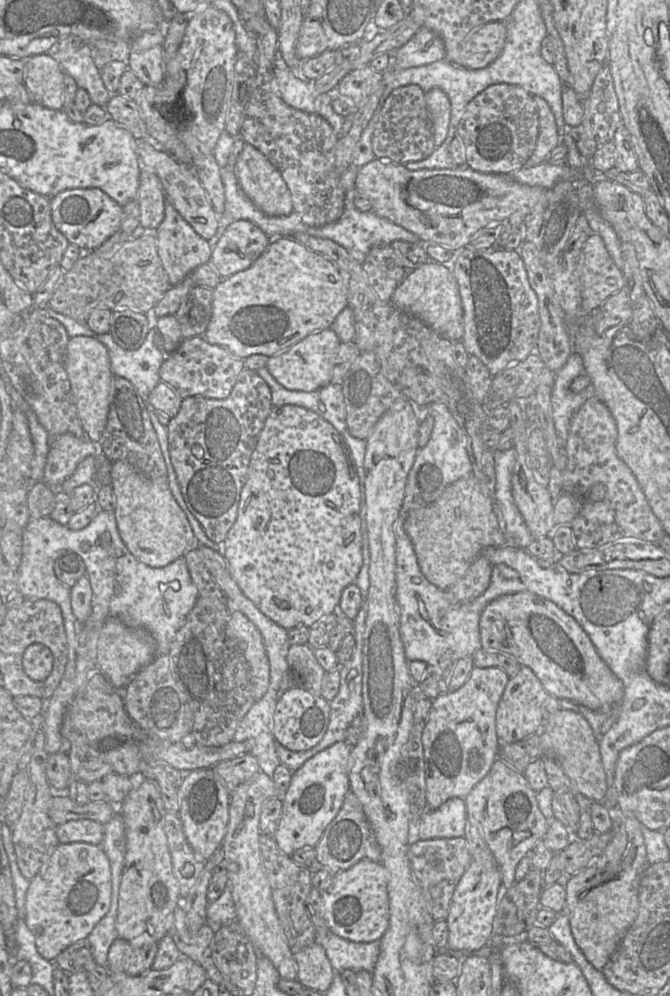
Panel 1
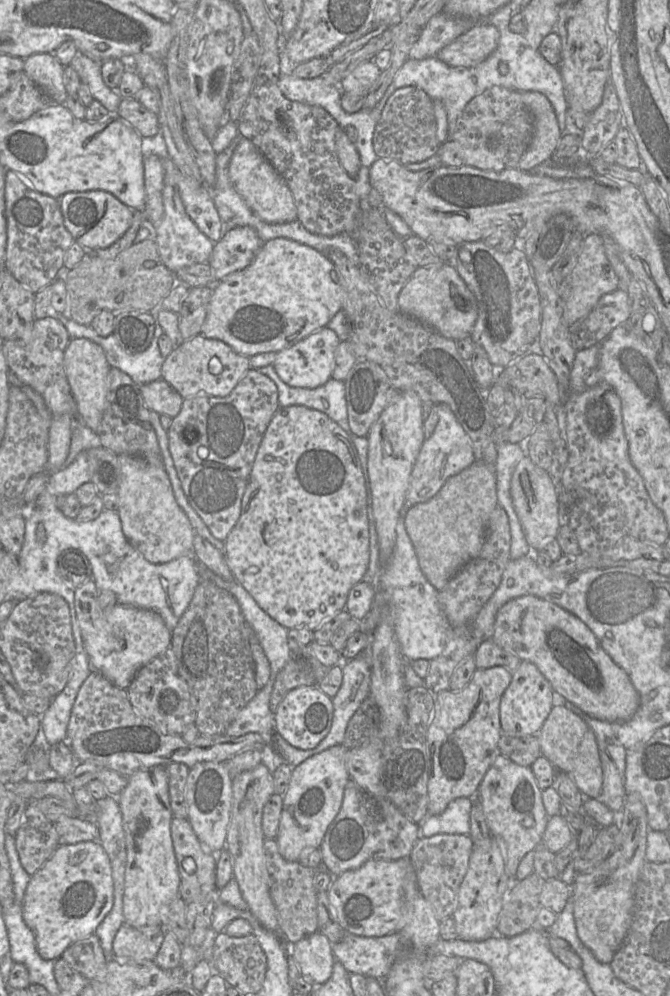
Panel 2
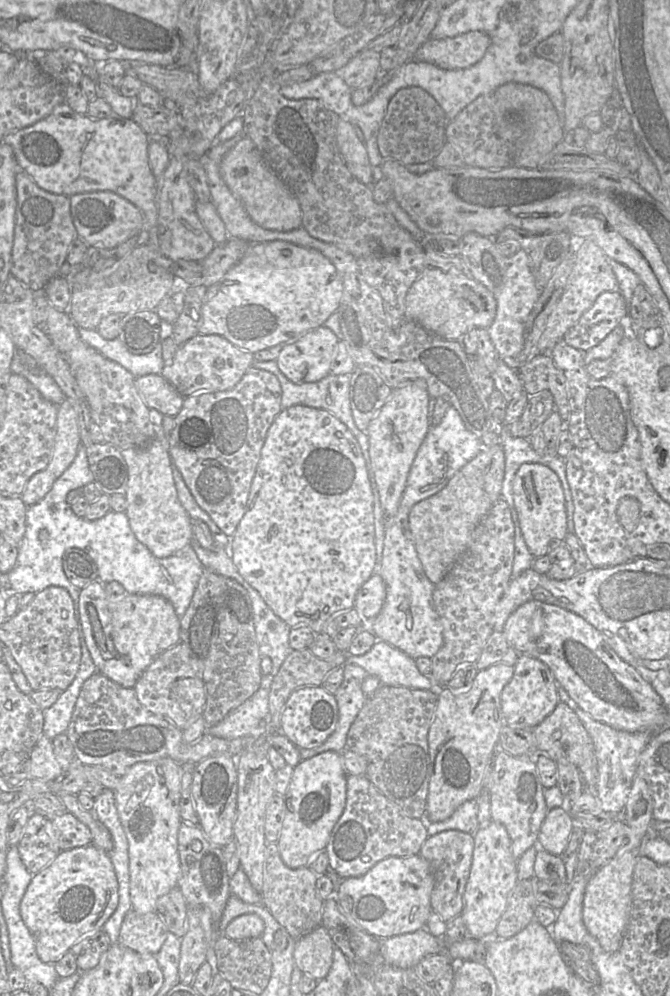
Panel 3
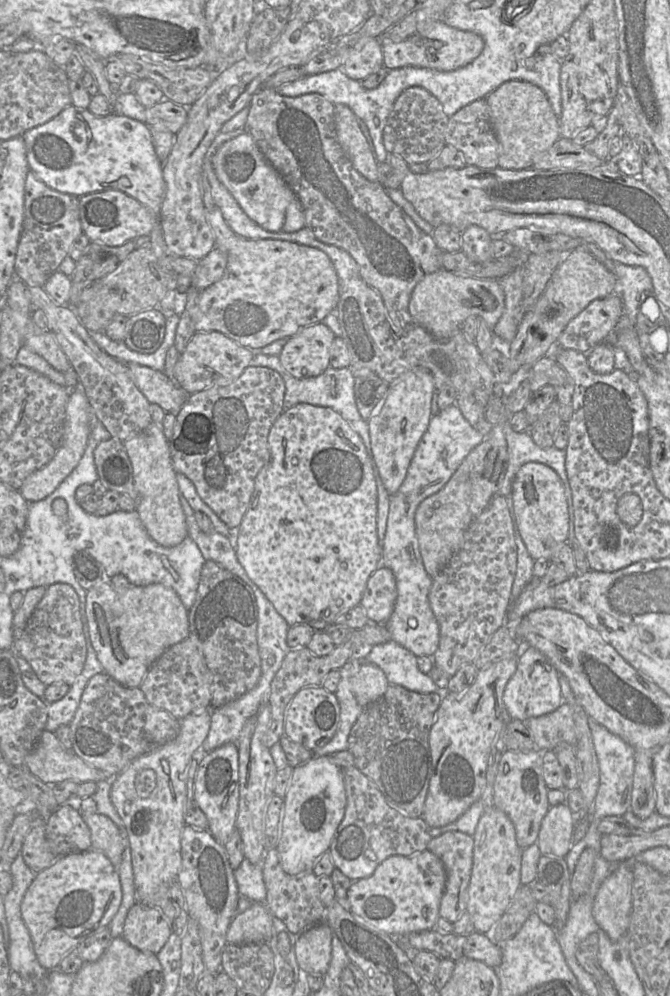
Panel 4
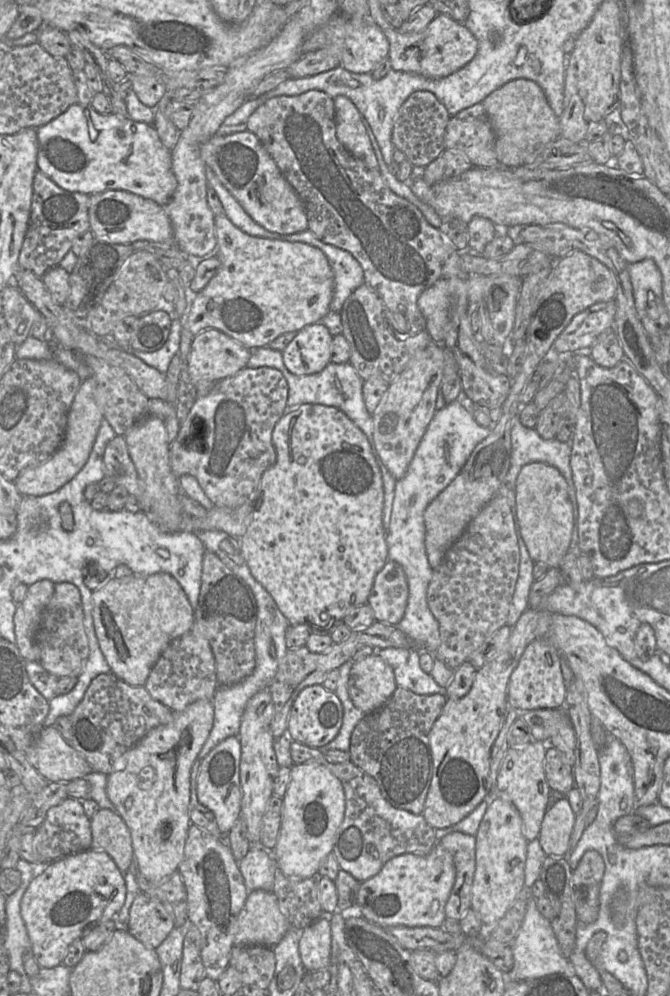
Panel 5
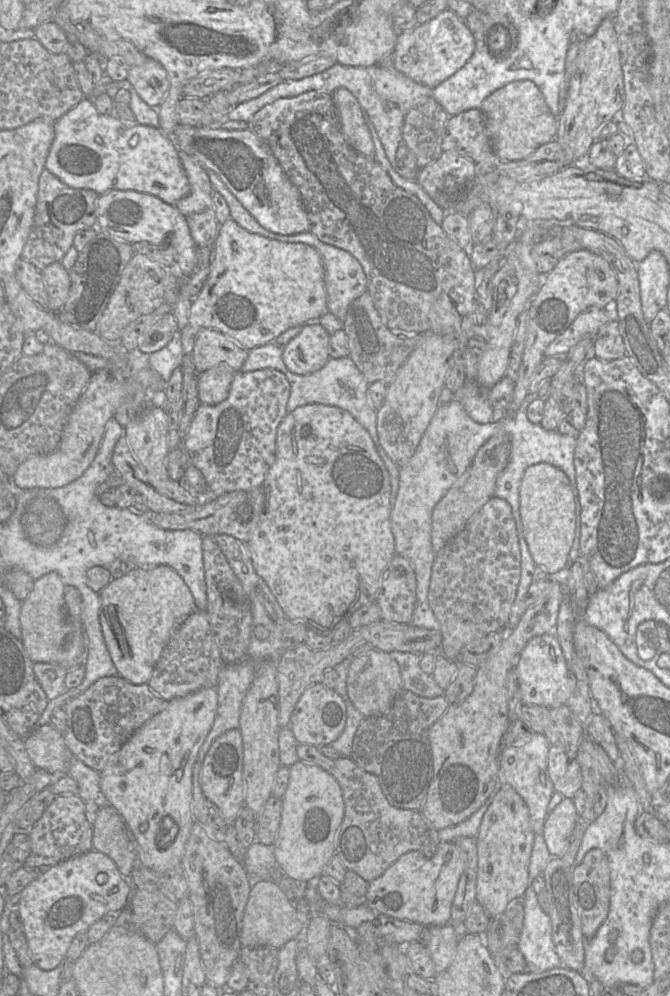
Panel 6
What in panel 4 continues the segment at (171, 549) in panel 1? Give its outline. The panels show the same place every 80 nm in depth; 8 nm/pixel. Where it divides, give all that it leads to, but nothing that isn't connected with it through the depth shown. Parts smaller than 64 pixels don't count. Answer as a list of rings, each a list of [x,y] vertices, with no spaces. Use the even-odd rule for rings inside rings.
[[[152,422],[147,429],[123,443],[132,464],[138,493],[135,511],[149,536],[161,546],[170,548],[179,545],[189,533],[168,442],[163,433],[163,424],[158,426]]]

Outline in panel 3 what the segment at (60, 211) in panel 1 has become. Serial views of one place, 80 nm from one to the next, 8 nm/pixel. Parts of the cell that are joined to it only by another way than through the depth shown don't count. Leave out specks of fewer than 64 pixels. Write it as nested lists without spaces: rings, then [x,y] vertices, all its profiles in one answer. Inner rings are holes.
[[[96,191],[70,196],[70,209],[73,224],[87,245],[112,249],[143,230],[142,212],[128,200],[110,191]]]

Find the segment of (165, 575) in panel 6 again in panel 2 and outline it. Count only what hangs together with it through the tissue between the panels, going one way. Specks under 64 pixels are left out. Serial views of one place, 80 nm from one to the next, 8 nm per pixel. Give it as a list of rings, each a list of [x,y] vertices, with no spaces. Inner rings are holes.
[[[93,579],[75,589],[74,603],[83,645],[94,670],[106,677],[116,687],[128,689],[139,669],[171,646],[172,631],[167,628],[163,618],[152,610],[121,604],[112,609],[102,609],[98,603],[99,593]]]

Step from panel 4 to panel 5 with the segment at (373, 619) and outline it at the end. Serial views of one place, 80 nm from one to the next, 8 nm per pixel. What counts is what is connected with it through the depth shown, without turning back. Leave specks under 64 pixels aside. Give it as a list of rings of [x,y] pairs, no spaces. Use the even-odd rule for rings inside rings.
[[[388,560],[375,576],[367,604],[371,606],[376,621],[398,625],[405,614],[408,595],[402,566]]]

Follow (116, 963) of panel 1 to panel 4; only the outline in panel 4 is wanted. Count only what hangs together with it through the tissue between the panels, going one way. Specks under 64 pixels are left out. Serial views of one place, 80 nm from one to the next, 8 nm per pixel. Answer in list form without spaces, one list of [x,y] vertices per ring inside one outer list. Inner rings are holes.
[[[136,901],[126,916],[122,937],[142,952],[157,954],[172,932],[169,920],[160,909]]]

